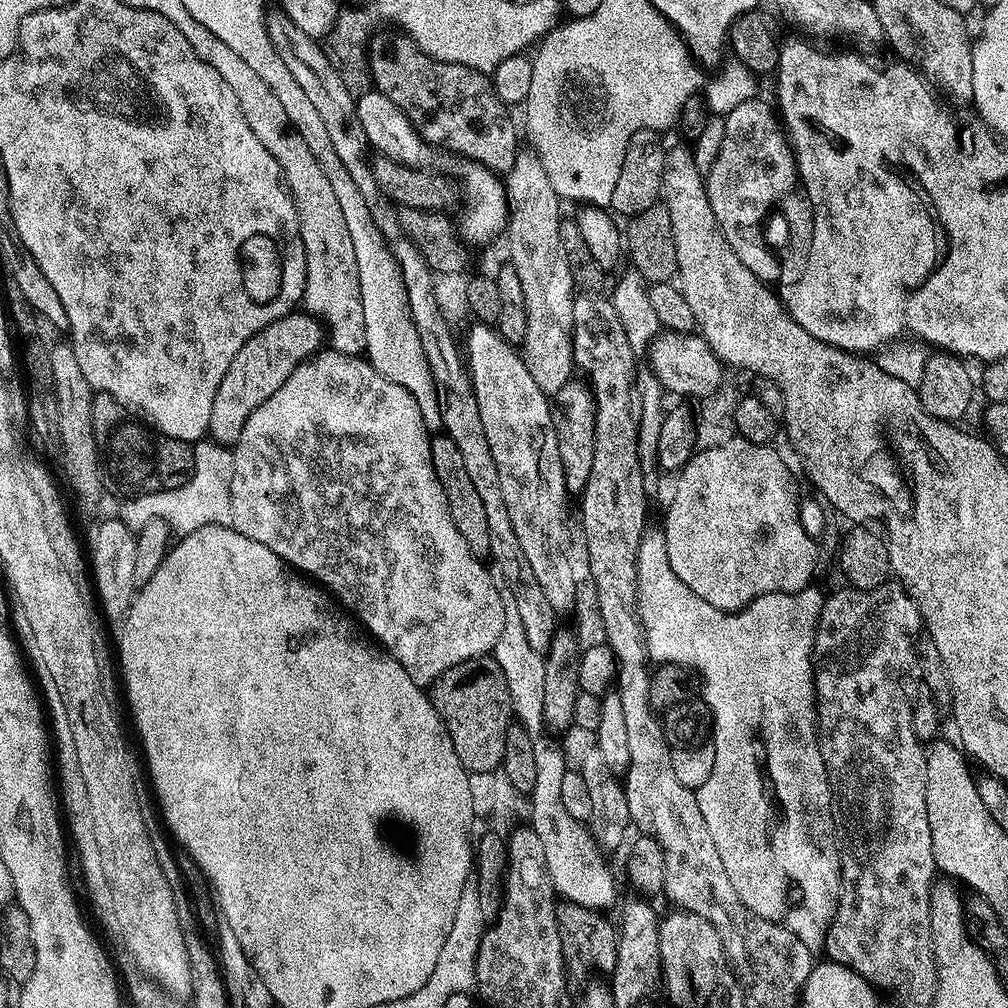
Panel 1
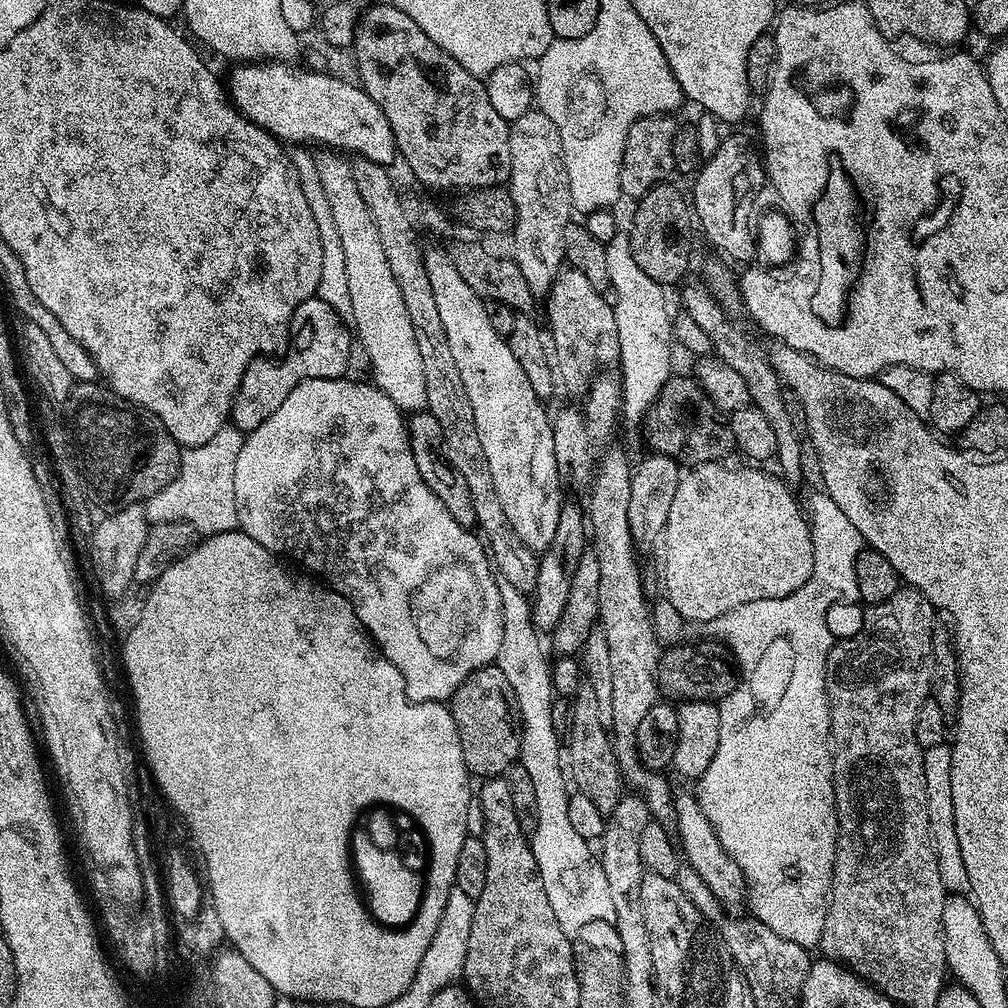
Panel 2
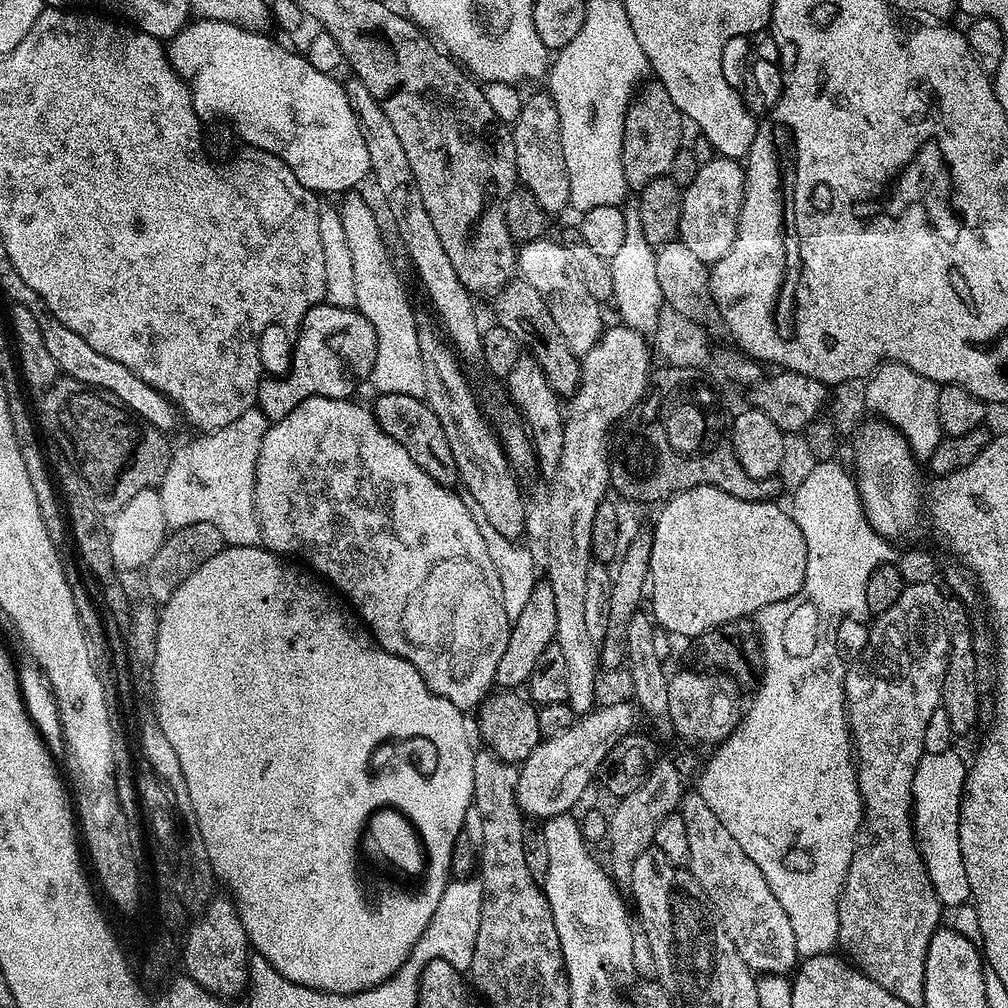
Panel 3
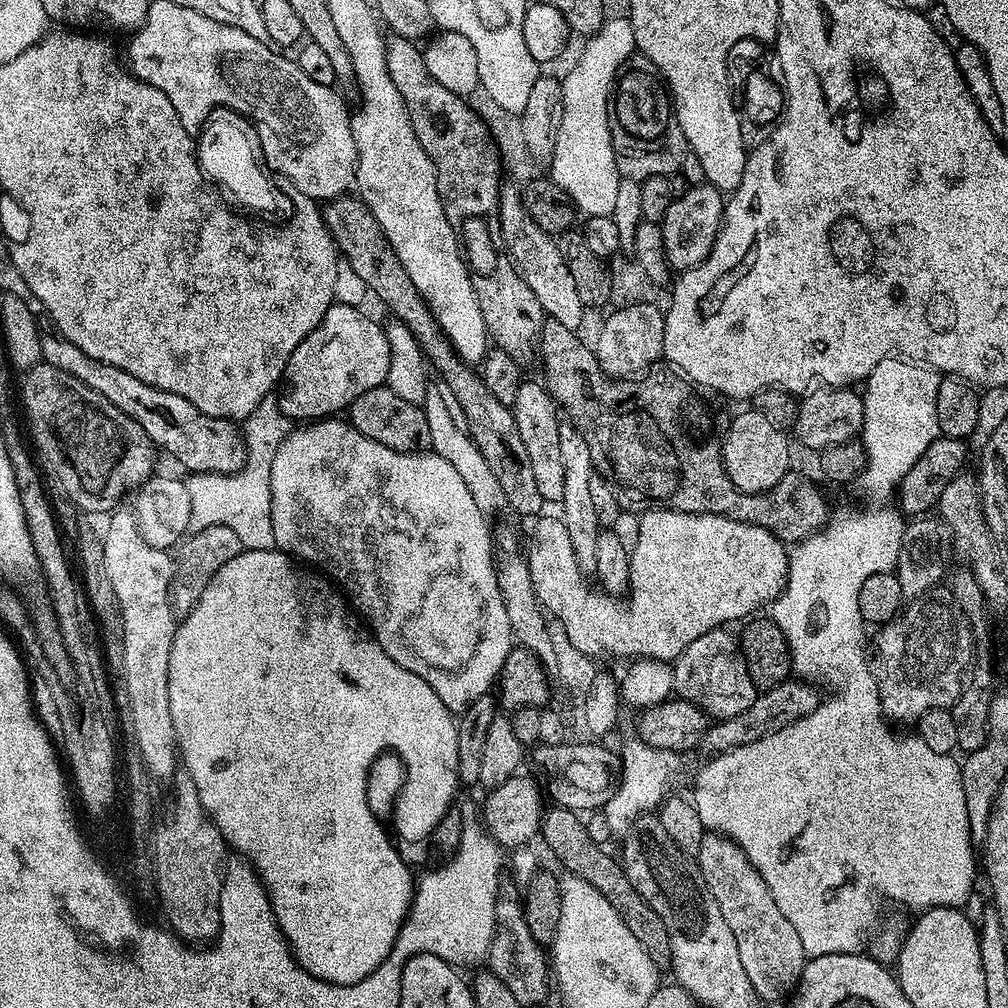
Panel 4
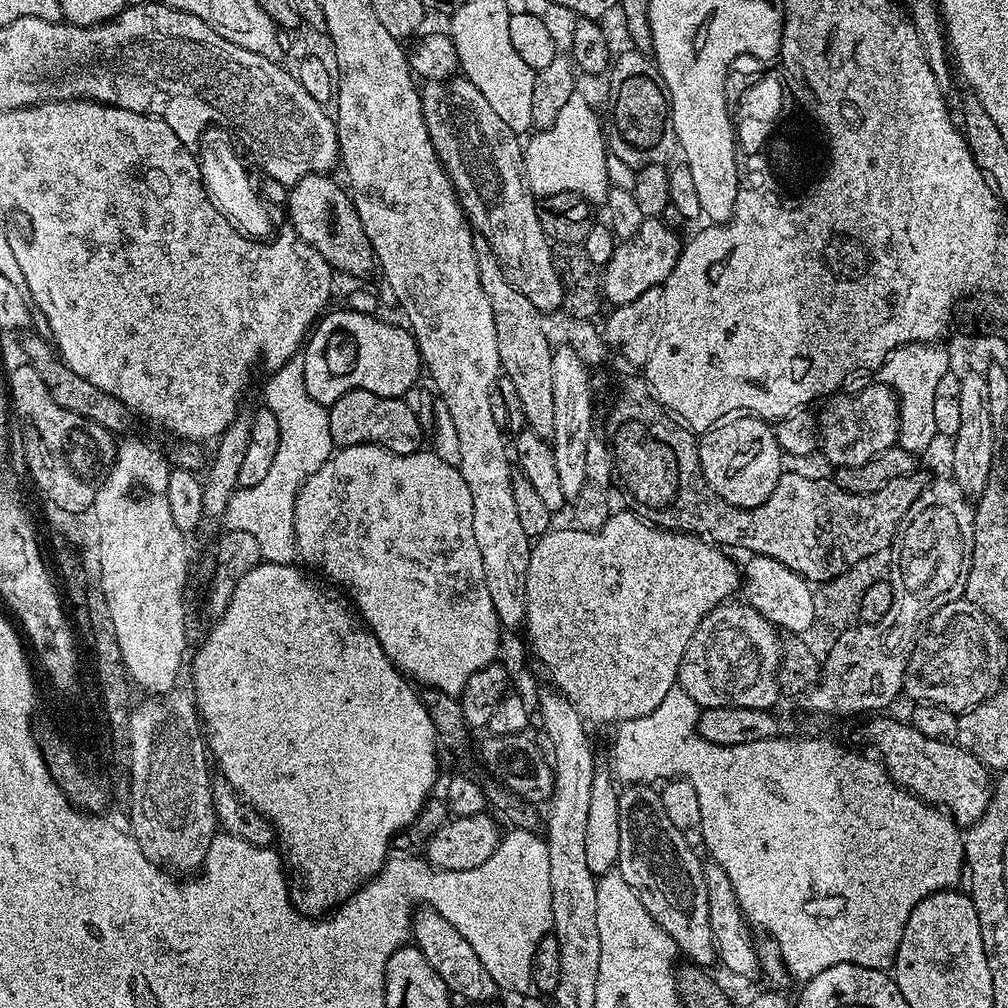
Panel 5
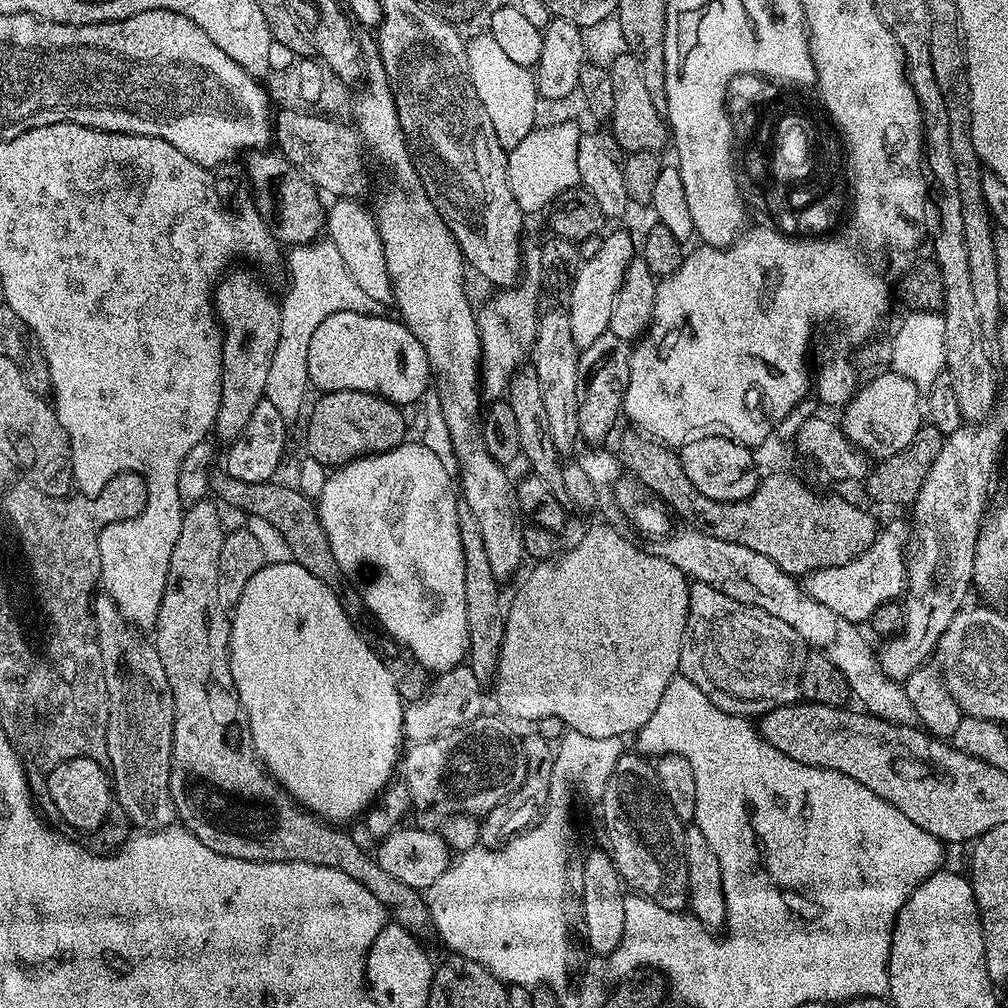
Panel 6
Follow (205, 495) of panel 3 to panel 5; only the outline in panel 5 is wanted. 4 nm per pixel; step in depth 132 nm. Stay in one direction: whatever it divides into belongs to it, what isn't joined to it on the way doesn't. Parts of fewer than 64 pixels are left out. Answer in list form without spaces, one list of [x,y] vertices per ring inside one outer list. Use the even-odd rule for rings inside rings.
[[[300,358],[287,360],[285,364],[271,373],[272,376],[264,384],[263,407],[269,408],[278,420],[278,448],[274,450],[274,462],[270,462],[270,470],[266,478],[258,482],[258,486],[249,488],[237,487],[224,507],[223,527],[227,531],[242,530],[258,541],[261,561],[269,564],[292,564],[297,559],[296,539],[294,538],[294,502],[298,490],[312,472],[317,472],[328,461],[334,451],[330,438],[330,420],[325,405],[314,402],[310,394],[306,394],[304,361]]]

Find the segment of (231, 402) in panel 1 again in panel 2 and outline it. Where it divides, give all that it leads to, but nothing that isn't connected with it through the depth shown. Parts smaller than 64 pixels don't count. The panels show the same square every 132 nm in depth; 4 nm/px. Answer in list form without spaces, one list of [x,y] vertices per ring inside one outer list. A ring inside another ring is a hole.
[[[313,298],[299,304],[292,315],[291,328],[292,349],[281,364],[257,358],[246,366],[242,374],[242,382],[232,403],[230,420],[245,434],[262,426],[262,422],[266,422],[266,418],[270,418],[270,414],[282,406],[286,394],[290,394],[298,382],[310,378],[341,378],[347,373],[344,371],[352,360],[354,336],[346,321],[333,308],[326,306],[326,302]]]

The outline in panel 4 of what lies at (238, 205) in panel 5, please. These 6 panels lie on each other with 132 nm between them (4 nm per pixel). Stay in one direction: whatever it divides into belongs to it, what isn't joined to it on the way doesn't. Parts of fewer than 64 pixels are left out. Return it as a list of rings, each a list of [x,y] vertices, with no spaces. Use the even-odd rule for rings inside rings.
[[[225,111],[223,115],[213,115],[207,121],[198,136],[198,159],[209,181],[218,186],[225,197],[232,196],[230,204],[233,209],[249,218],[275,217],[272,216],[276,212],[272,199],[276,192],[278,196],[278,188],[272,185],[273,173],[264,163],[260,140],[250,131],[245,117],[240,113]]]

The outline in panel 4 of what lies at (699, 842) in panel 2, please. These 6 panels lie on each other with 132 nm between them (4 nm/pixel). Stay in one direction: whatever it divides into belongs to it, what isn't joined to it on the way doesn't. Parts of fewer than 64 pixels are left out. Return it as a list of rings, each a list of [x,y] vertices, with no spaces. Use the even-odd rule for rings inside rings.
[[[705,833],[699,847],[699,854],[694,859],[699,866],[699,873],[702,874],[707,890],[713,895],[719,910],[722,911],[722,918],[725,919],[726,926],[733,931],[734,940],[738,945],[738,954],[741,955],[742,966],[745,967],[746,976],[754,987],[756,997],[765,1003],[782,997],[785,999],[799,984],[801,971],[808,961],[798,930],[795,930],[794,926],[787,921],[786,916],[778,909],[778,904],[774,902],[769,888],[762,882],[760,872],[752,866],[744,852],[727,837],[721,836],[719,833]]]

